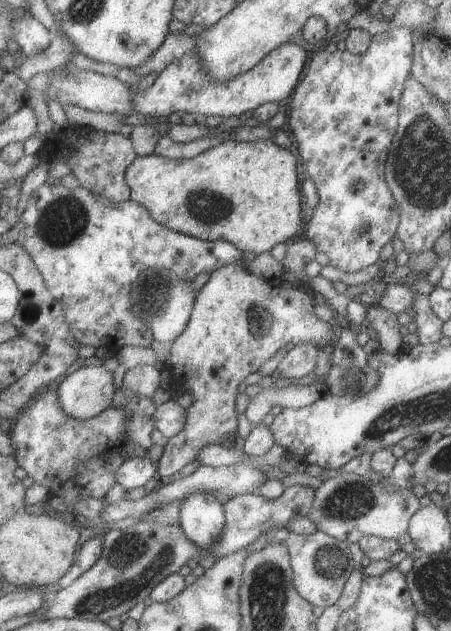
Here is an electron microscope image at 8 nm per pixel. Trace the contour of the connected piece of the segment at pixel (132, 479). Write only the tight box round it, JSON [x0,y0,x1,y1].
[116,456,158,490]

